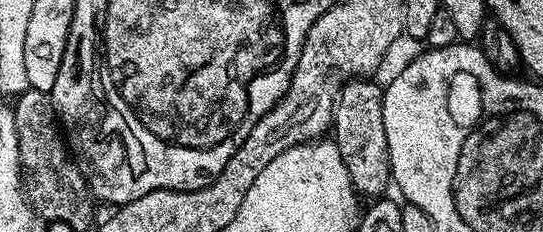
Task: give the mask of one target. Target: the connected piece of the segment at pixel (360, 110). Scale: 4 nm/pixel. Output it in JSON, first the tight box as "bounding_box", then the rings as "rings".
{"bounding_box":[332,77,392,197],"rings":[[[359,77],[350,80],[342,86],[338,94],[338,102],[334,105],[334,122],[332,124],[332,138],[340,149],[340,157],[344,157],[344,169],[348,169],[348,177],[352,181],[355,192],[359,196],[382,197],[387,194],[386,186],[392,183],[390,174],[390,158],[388,157],[388,133],[384,133],[384,105],[382,104],[381,86],[374,84],[370,77]]]}

